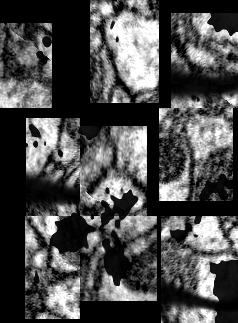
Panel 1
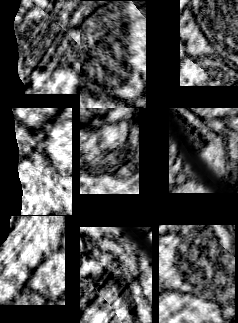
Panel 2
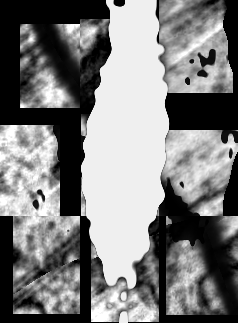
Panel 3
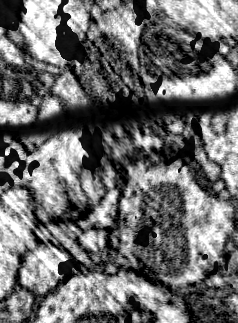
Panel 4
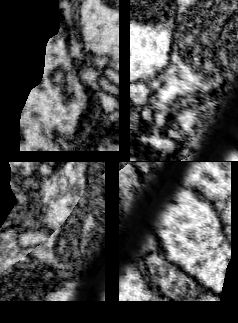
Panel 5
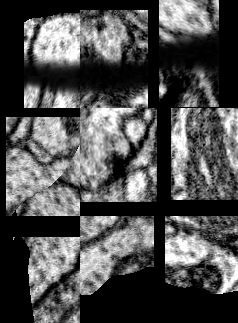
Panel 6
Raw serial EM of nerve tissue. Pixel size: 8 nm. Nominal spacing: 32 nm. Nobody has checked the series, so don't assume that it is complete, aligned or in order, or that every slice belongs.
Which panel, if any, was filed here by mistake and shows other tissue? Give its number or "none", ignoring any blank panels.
3

